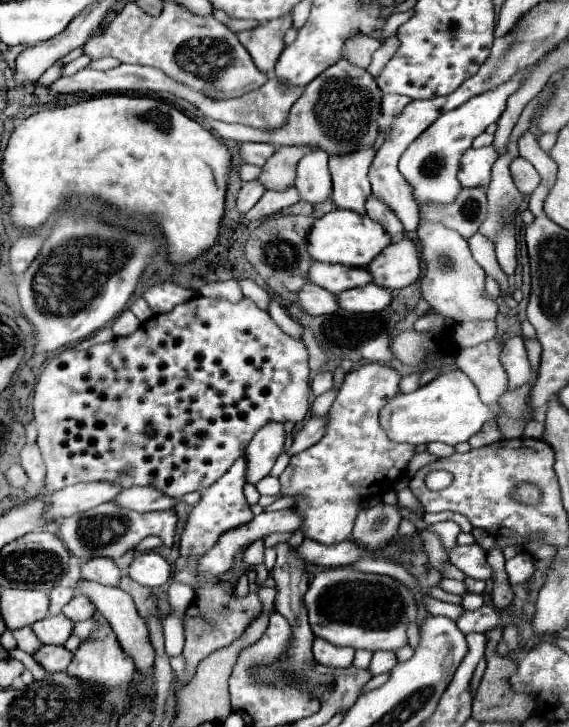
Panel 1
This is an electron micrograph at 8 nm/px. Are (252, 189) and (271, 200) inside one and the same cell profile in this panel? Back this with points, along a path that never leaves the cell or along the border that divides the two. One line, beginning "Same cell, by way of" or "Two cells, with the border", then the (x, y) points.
Two cells, with the border (246, 214), (256, 205), (260, 197), (267, 190)

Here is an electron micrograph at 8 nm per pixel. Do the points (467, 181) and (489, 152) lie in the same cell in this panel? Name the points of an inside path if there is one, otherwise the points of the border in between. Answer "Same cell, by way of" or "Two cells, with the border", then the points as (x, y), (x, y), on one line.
Same cell, by way of (476, 166)

